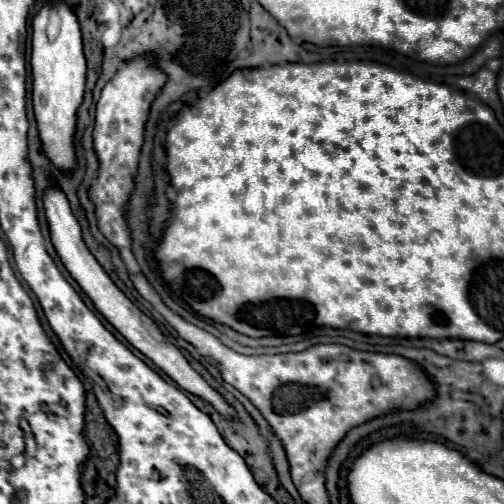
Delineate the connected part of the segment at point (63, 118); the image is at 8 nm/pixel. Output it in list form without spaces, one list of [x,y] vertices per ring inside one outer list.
[[[63,2],[45,4],[33,18],[33,40],[31,40],[31,70],[33,70],[33,108],[43,152],[49,162],[69,174],[77,168],[75,156],[75,128],[77,110],[83,102],[85,92],[85,56],[81,30],[75,14]]]

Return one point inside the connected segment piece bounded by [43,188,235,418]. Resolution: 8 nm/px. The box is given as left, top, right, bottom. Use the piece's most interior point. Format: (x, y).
(138, 329)

